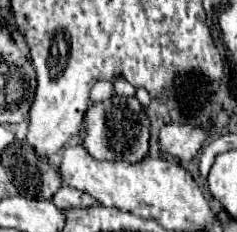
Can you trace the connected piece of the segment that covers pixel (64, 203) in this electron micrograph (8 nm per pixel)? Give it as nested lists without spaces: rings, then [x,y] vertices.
[[[63,185],[55,197],[53,197],[53,203],[59,207],[59,209],[71,209],[71,207],[93,207],[93,205],[99,205],[93,197],[89,197],[87,193],[81,193],[79,189],[73,189],[69,185]]]

